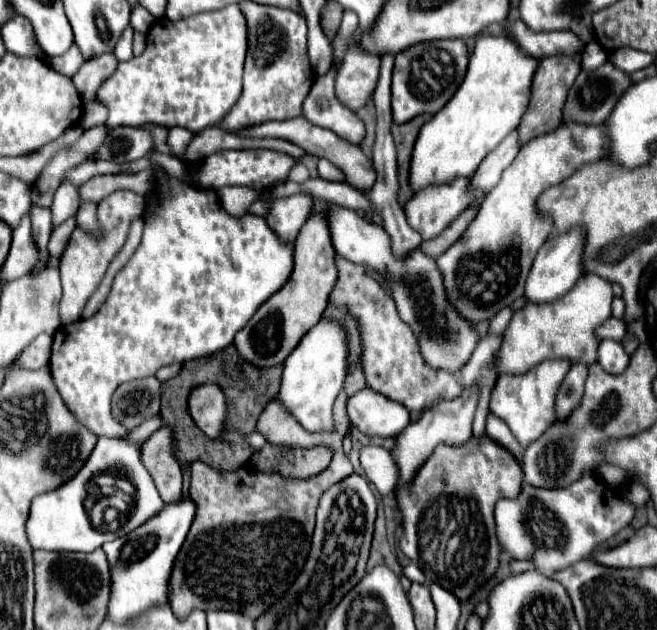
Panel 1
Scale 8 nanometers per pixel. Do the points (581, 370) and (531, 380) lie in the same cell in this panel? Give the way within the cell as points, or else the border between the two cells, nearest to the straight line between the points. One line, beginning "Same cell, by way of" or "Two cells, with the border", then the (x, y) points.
Two cells, with the border (555, 422), (555, 396), (557, 396), (558, 389), (573, 364)

